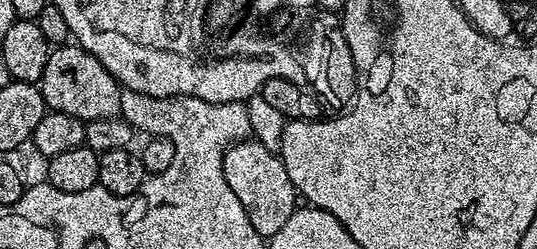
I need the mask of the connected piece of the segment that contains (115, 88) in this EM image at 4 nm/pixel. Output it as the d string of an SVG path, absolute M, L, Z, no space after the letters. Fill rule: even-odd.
M67 43L51 48L48 63L44 63L44 75L40 82L42 98L46 101L47 110L72 115L81 121L95 121L96 119L112 119L120 114L120 95L122 86L110 74L108 67L96 59L96 55L88 55L77 43Z

